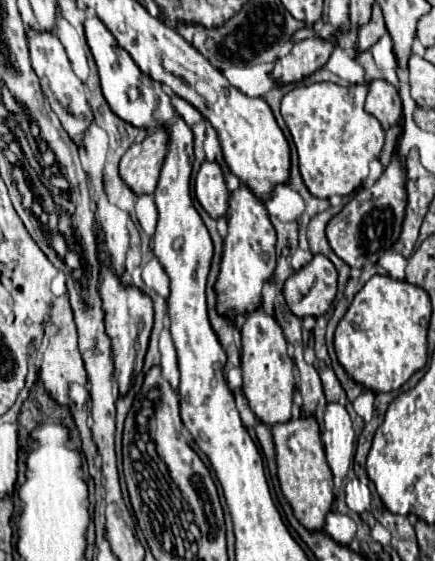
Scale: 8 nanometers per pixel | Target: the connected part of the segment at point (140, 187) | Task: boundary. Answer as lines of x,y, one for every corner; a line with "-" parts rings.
157,128
143,142
133,144
121,158
119,176
137,194
153,194
157,188
161,164
167,154
167,134

